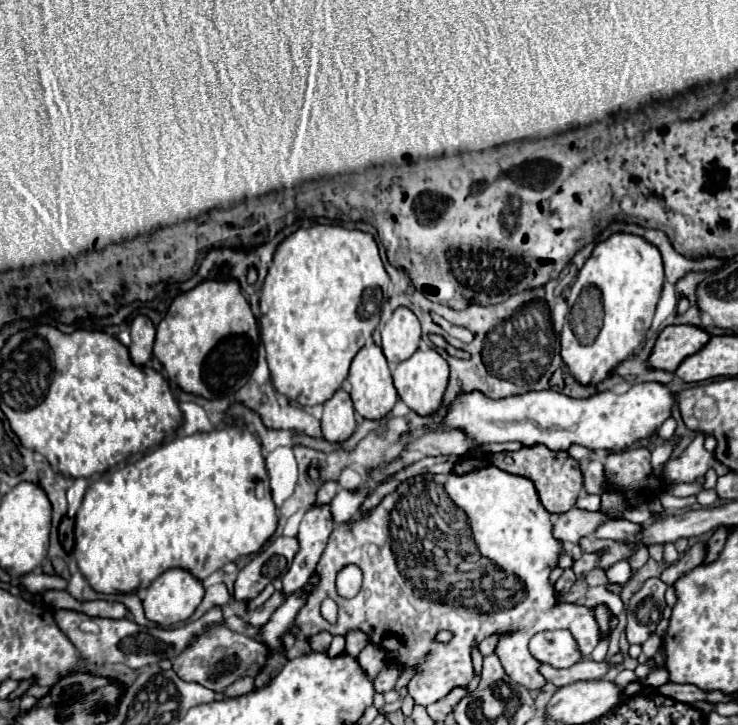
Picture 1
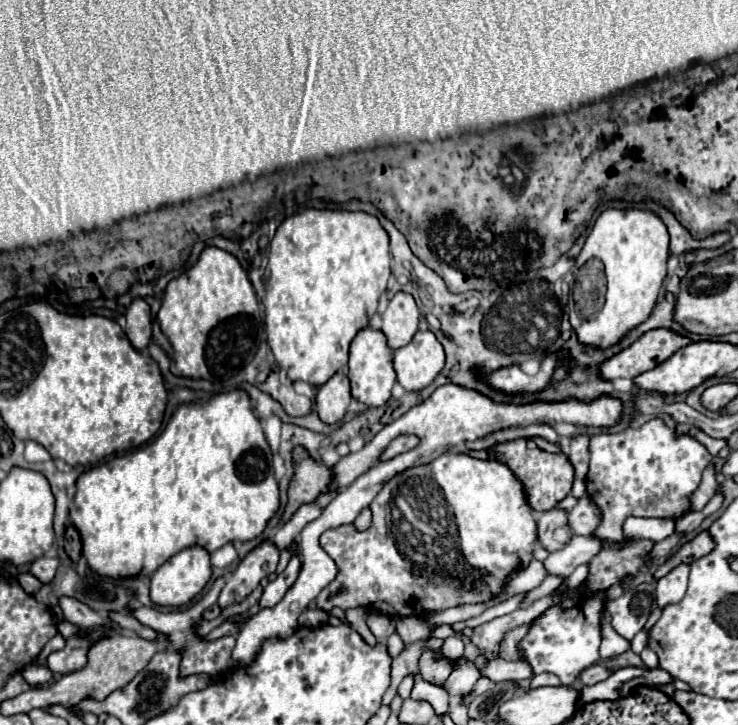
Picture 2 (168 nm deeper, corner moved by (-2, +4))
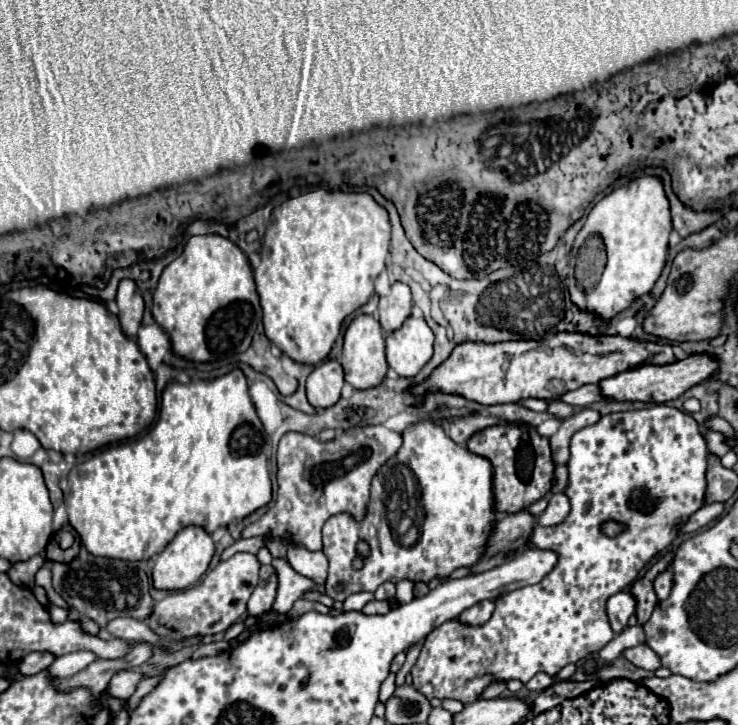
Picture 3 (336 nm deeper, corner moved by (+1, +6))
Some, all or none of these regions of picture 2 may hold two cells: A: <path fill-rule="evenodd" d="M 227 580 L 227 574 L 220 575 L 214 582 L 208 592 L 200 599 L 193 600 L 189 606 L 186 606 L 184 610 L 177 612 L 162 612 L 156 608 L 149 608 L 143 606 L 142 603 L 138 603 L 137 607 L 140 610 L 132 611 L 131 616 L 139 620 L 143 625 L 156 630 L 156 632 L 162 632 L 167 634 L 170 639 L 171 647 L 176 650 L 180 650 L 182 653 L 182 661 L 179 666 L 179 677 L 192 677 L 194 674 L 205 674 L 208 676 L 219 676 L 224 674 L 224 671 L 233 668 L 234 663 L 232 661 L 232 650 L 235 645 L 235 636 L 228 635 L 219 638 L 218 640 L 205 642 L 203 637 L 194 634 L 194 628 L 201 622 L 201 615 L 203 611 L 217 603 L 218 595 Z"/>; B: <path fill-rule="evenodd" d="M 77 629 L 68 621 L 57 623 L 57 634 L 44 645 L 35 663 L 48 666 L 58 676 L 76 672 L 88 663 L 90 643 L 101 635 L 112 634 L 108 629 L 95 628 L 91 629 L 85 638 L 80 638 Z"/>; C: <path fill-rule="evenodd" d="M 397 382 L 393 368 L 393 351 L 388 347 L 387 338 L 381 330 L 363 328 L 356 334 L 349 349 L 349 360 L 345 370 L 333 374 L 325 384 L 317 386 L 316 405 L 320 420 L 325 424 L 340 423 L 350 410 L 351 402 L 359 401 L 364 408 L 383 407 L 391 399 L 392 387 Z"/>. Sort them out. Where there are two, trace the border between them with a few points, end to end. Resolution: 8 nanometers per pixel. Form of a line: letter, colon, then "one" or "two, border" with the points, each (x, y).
A: one
B: two, border (57, 633), (63, 637), (64, 645), (60, 649), (52, 651), (45, 658), (45, 664)
C: two, border (345, 369), (350, 387), (350, 395), (353, 399)

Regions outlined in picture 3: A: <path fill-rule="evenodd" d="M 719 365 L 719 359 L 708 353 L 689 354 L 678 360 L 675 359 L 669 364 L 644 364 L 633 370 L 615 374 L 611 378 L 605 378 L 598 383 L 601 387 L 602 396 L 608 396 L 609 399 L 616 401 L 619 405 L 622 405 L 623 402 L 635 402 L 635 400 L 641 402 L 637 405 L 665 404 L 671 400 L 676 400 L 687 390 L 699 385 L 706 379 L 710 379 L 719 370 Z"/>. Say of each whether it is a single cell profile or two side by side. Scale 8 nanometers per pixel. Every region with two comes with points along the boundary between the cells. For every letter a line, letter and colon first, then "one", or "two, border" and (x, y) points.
A: one

